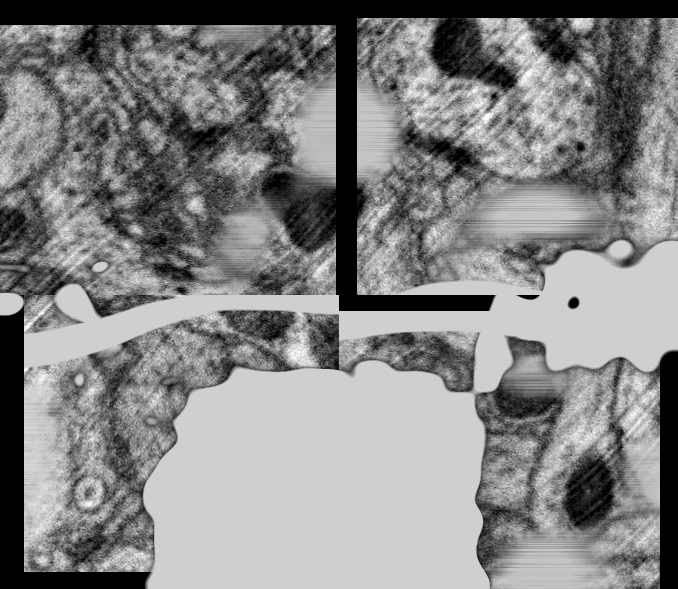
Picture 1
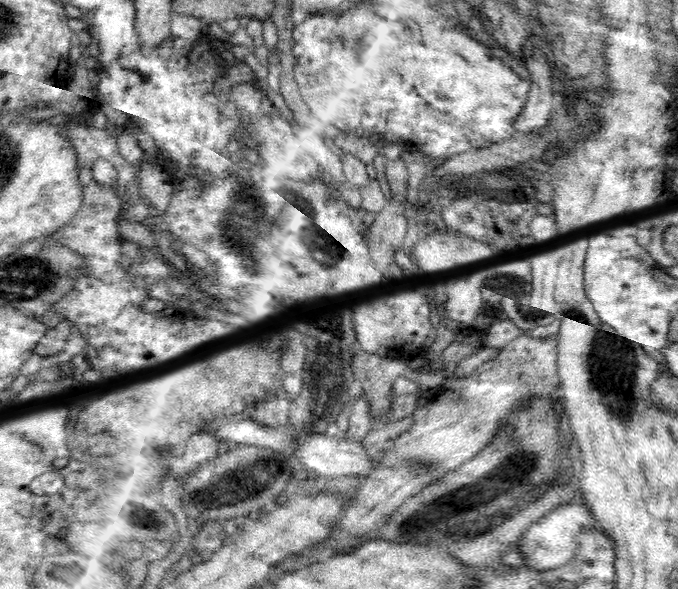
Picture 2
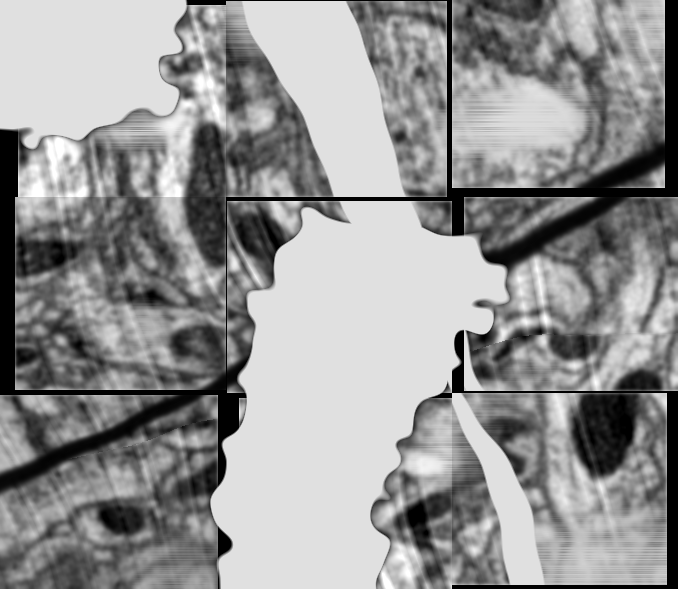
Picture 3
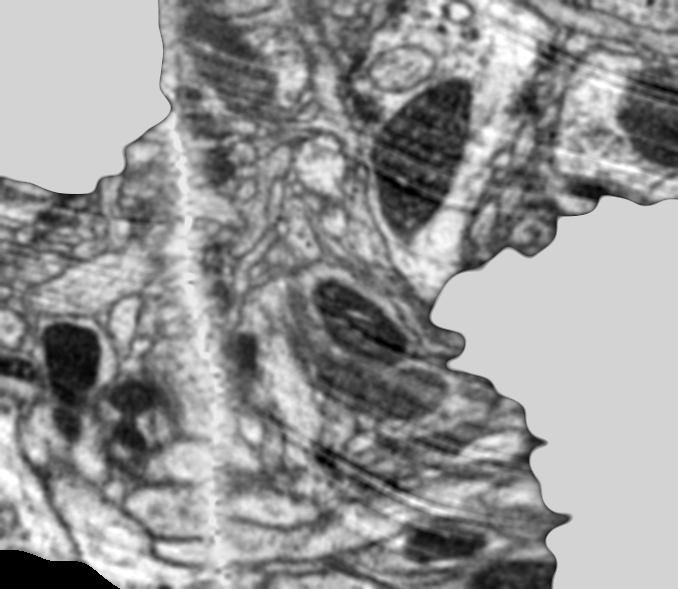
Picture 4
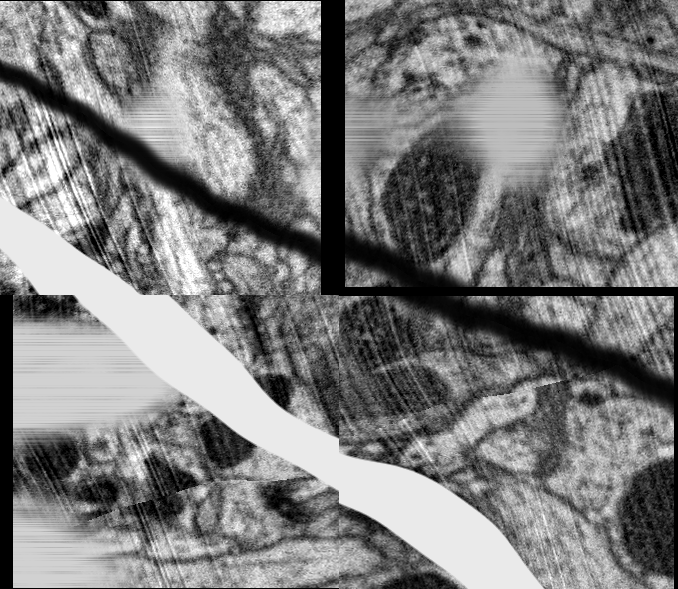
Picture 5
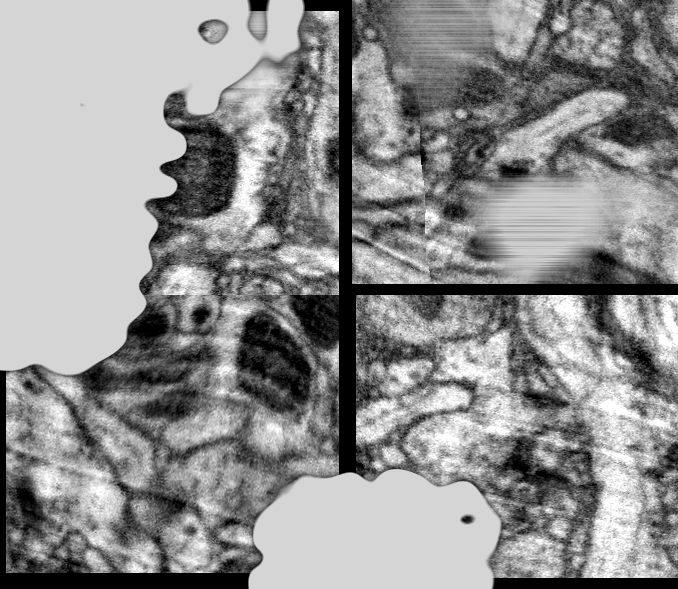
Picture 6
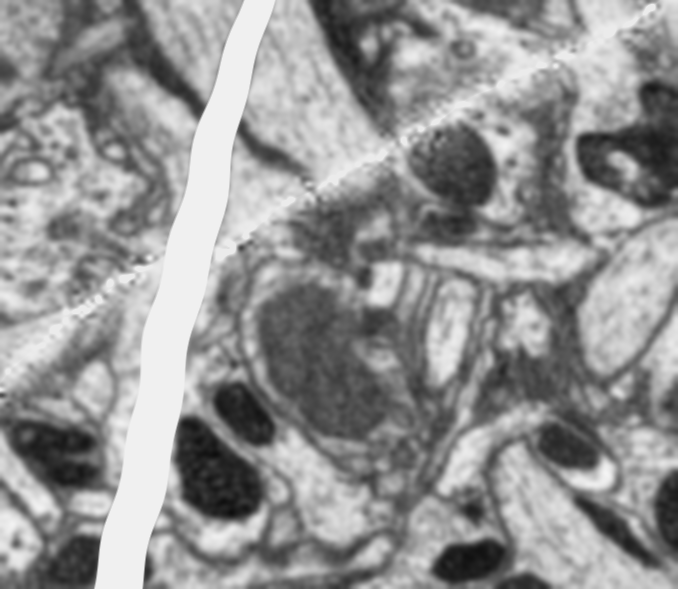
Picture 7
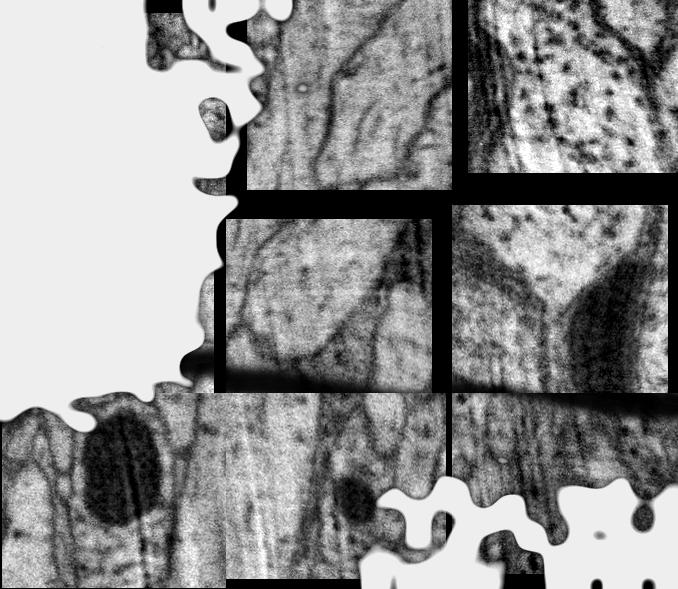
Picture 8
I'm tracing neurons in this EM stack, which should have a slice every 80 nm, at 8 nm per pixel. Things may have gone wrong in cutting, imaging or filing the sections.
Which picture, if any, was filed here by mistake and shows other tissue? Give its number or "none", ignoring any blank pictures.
8

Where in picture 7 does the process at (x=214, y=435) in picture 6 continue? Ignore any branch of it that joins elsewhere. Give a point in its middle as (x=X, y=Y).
(x=99, y=505)

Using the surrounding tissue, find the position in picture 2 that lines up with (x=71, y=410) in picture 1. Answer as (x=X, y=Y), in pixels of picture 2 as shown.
(x=22, y=437)

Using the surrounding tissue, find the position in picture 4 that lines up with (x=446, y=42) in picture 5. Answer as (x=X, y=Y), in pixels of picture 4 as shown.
(x=432, y=11)

